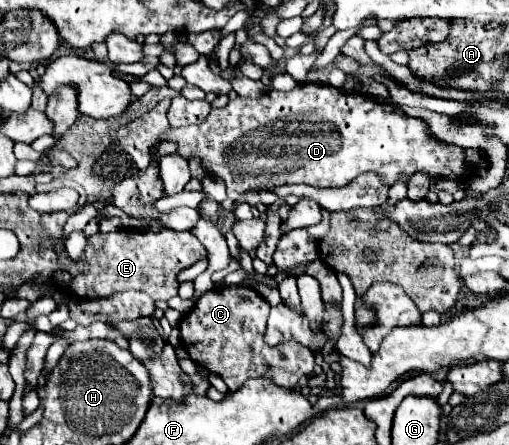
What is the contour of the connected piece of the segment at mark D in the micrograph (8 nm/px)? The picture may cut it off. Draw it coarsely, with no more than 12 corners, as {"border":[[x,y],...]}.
{"border":[[300,84],[170,128],[170,98],[116,132],[158,138],[230,198],[280,184],[468,174],[426,122]]}

